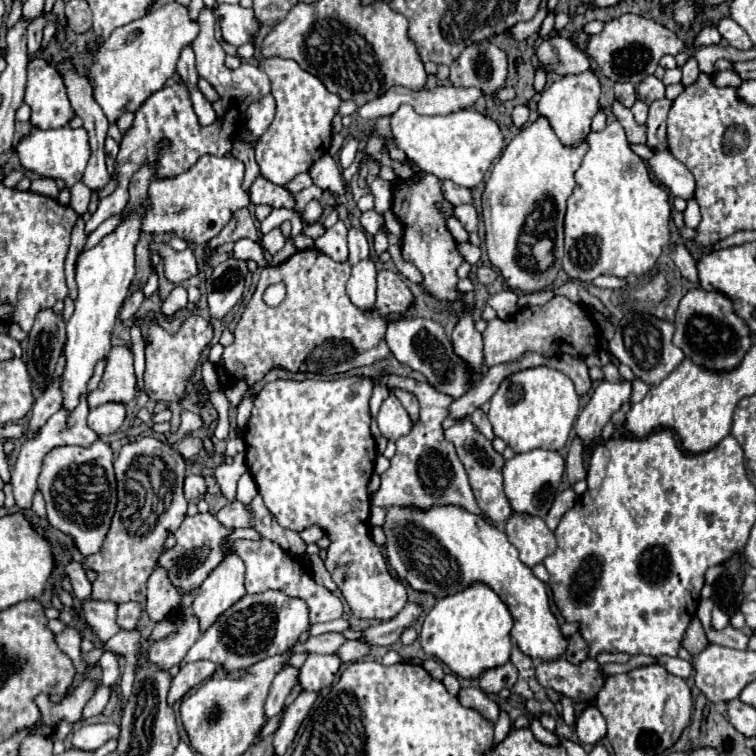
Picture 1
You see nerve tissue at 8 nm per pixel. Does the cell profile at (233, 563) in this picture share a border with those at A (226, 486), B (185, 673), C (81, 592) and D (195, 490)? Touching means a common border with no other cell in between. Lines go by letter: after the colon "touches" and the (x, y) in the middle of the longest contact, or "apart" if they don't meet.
A: apart
B: apart
C: apart
D: apart

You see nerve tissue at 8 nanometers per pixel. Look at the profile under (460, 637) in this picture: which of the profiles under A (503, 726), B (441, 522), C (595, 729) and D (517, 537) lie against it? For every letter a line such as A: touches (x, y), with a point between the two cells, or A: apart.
A: apart
B: touches (499, 599)
C: apart
D: apart

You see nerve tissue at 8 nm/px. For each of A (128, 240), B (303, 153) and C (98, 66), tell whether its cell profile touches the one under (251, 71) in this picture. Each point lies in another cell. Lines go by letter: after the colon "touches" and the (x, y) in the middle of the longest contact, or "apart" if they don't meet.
A: touches (134, 175)
B: touches (267, 76)
C: touches (147, 98)

